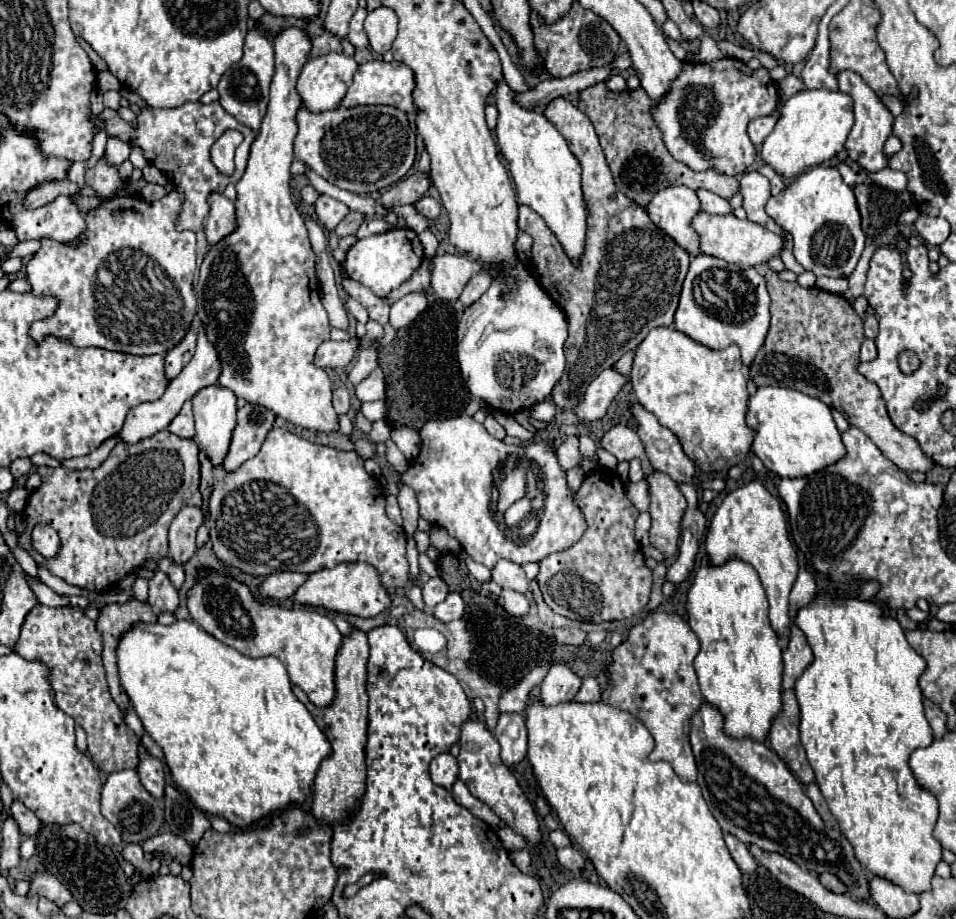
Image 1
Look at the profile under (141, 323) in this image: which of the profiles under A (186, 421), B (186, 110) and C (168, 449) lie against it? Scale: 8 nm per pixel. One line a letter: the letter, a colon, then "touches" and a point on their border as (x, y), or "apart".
A: apart
B: touches (178, 213)
C: apart

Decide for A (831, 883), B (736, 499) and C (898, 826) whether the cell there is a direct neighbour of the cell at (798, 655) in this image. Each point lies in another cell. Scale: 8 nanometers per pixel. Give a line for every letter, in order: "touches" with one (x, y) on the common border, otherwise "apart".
A: apart
B: touches (789, 632)
C: touches (810, 650)

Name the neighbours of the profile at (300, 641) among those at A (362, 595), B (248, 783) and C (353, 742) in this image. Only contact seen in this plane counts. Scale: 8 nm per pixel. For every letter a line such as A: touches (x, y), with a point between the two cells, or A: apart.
A: touches (304, 605)
B: touches (242, 652)
C: touches (333, 678)

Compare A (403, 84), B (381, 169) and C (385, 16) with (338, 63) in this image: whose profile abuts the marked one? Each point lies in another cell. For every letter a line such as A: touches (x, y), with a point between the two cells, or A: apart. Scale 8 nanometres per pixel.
A: touches (350, 85)
B: touches (319, 112)
C: apart

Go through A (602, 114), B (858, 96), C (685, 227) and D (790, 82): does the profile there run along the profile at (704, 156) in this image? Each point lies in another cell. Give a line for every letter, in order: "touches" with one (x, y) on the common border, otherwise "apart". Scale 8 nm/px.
A: touches (679, 160)
B: apart
C: apart
D: touches (778, 93)

